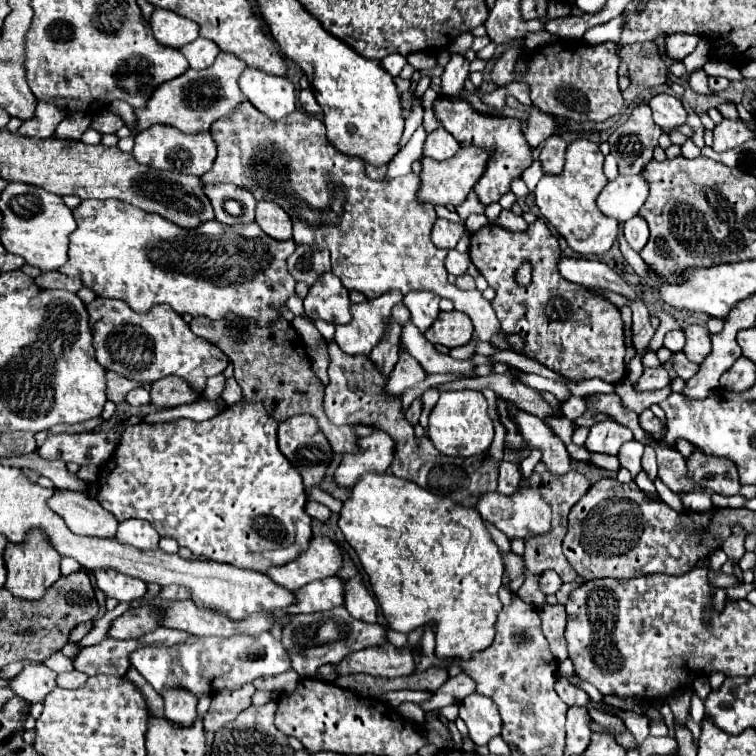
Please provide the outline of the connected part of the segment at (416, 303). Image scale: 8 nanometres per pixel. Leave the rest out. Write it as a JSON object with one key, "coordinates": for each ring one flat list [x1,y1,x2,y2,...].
{"coordinates":[[410,292,404,296,404,304,412,312,412,322,420,328,420,332,426,332,436,320,440,312,438,302,440,298,430,292]]}

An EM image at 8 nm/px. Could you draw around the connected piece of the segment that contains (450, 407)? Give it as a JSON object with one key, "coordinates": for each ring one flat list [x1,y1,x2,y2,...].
{"coordinates":[[448,390,442,392,428,416,428,438,446,456,474,456,490,448,494,426,488,416,488,402,478,390]]}

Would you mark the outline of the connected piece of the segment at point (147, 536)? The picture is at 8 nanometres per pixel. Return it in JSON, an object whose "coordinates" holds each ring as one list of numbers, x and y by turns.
{"coordinates":[[126,520,126,522,120,522,116,540,122,544,132,544,140,550,156,550,160,534,150,526,150,522]]}

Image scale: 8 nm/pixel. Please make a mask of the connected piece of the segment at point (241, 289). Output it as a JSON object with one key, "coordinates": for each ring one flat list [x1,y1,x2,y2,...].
{"coordinates":[[84,200,72,214,78,228,70,234,70,258,60,272,80,276,84,286,92,288,96,296,120,298,136,312,148,312,156,304,168,304,178,314,220,320,228,312,234,312,236,316,252,316,260,326,266,326,276,320,278,308,286,306,286,298,294,292,296,280,286,270,286,258,296,248,294,240,278,242,264,234,256,222,226,226,210,220,194,230,184,230,158,214,138,210,120,200]]}

